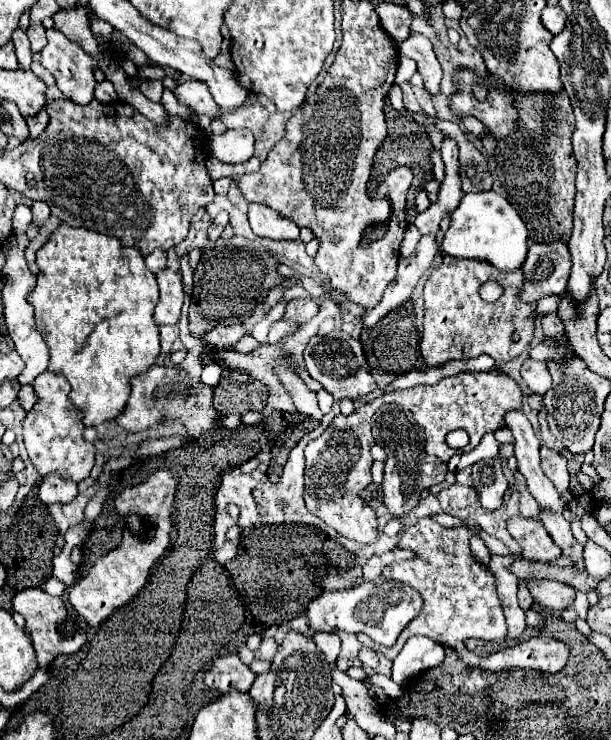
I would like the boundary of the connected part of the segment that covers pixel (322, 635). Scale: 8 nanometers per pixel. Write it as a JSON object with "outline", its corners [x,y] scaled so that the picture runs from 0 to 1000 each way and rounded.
{"outline":[[[519,854],[519,857],[512,859],[512,865],[516,865],[519,876],[532,884],[532,892],[538,895],[542,908],[552,911],[552,900],[548,900],[548,895],[552,895],[555,878],[558,878],[558,865],[555,865],[555,859],[548,859],[545,854]]]}

